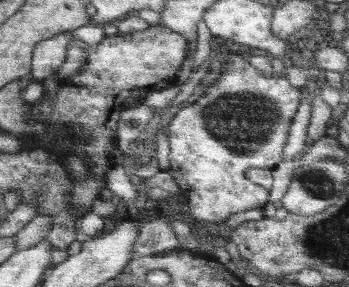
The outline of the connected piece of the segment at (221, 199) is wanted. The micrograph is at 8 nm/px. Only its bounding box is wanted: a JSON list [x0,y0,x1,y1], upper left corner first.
[168,51,303,222]

